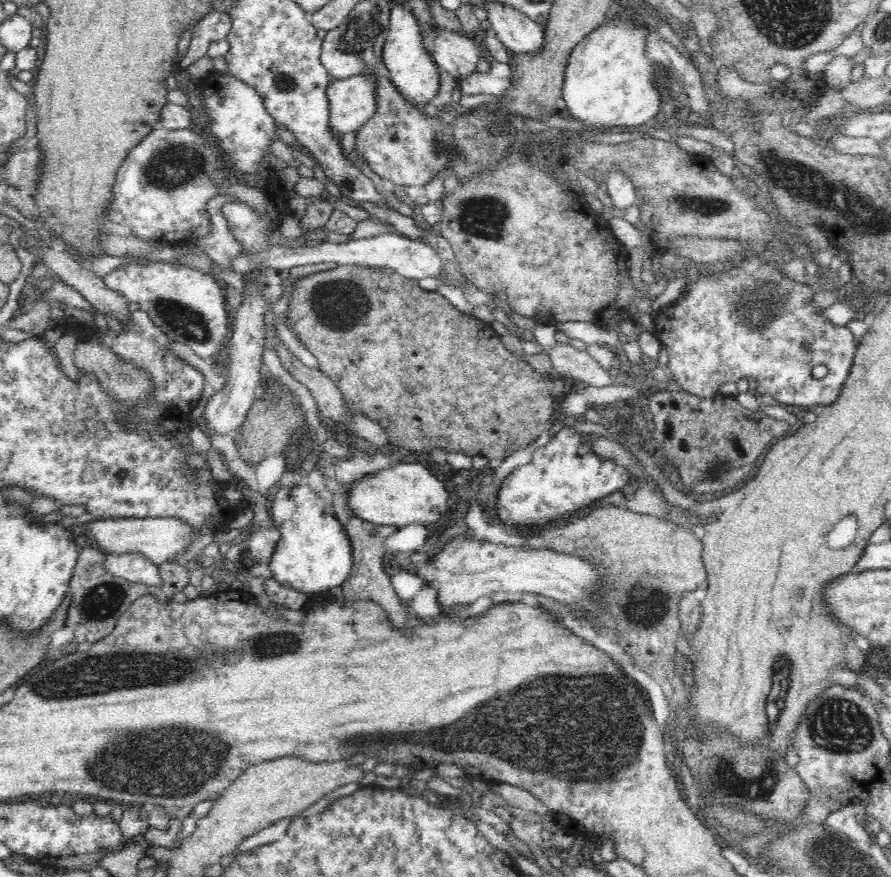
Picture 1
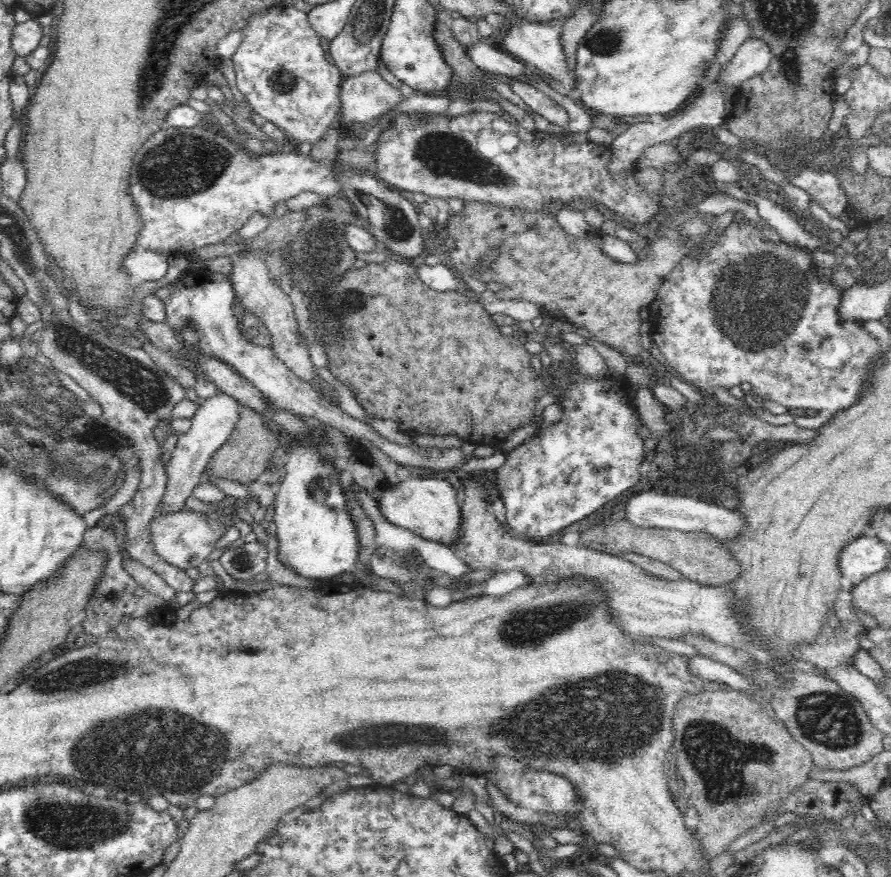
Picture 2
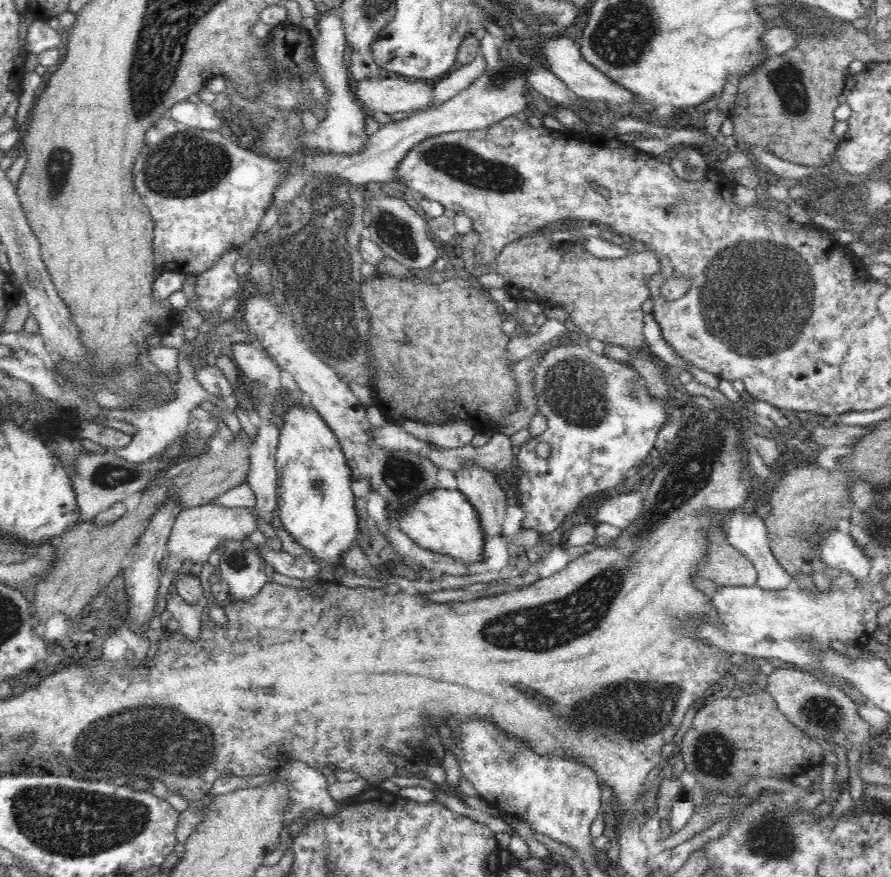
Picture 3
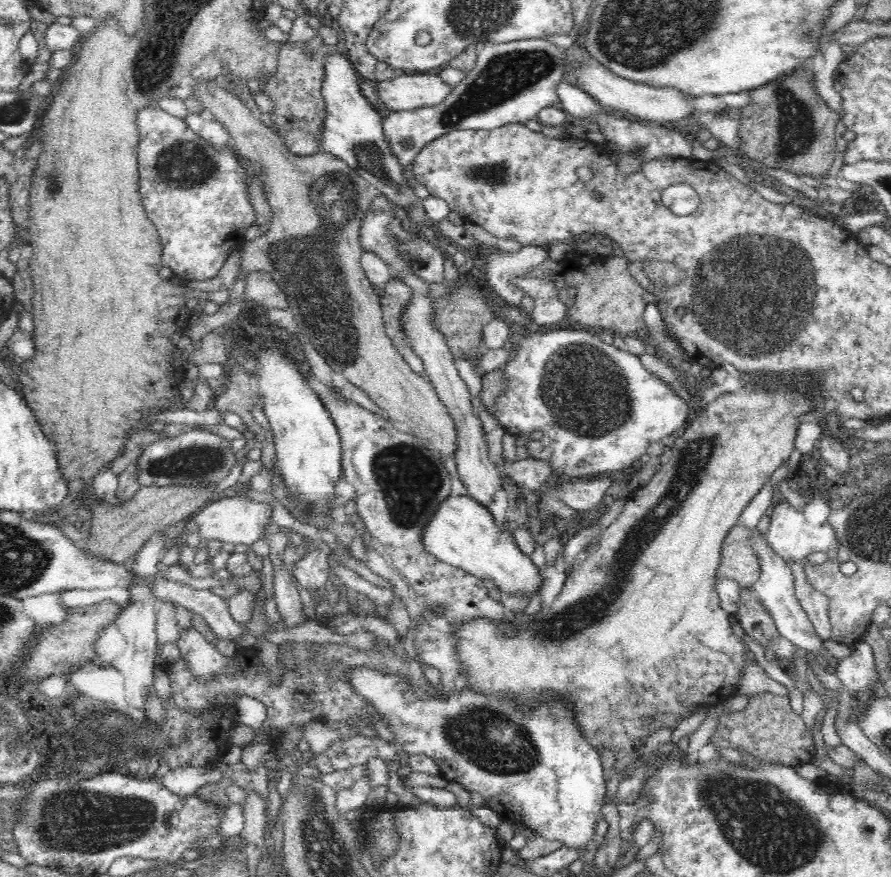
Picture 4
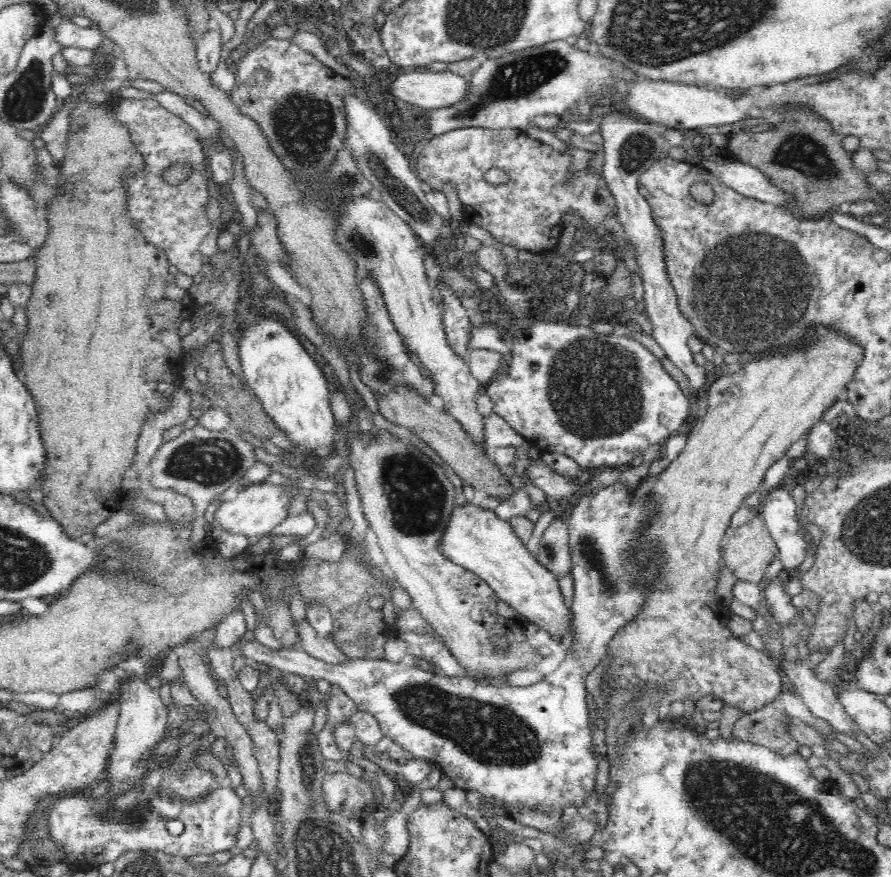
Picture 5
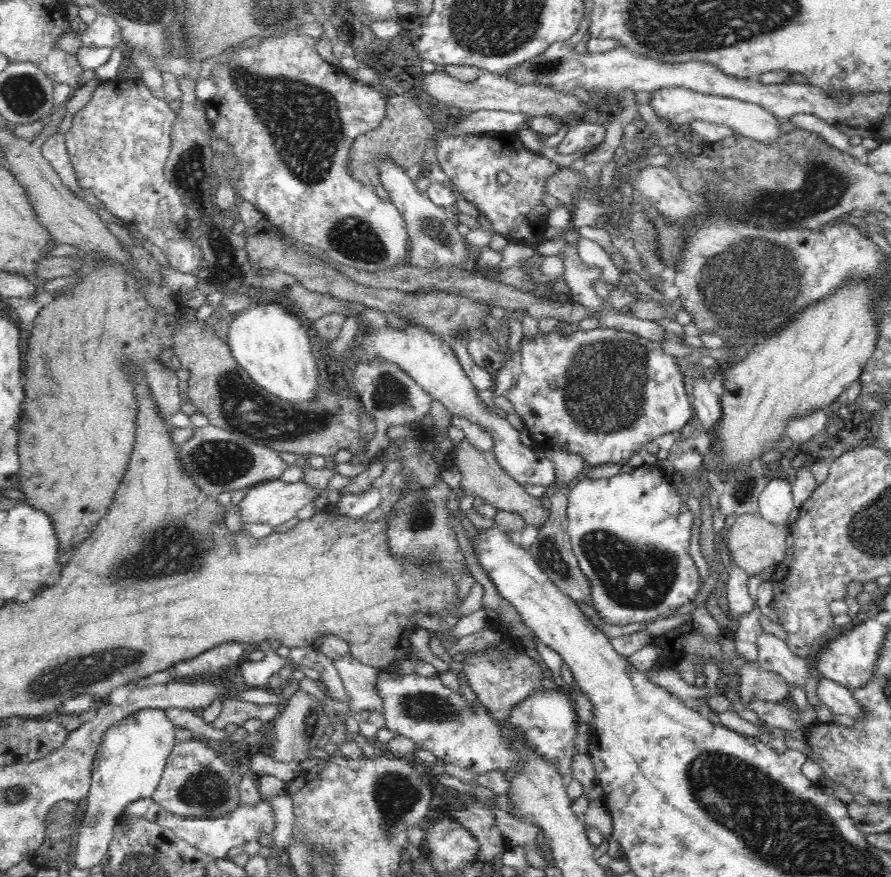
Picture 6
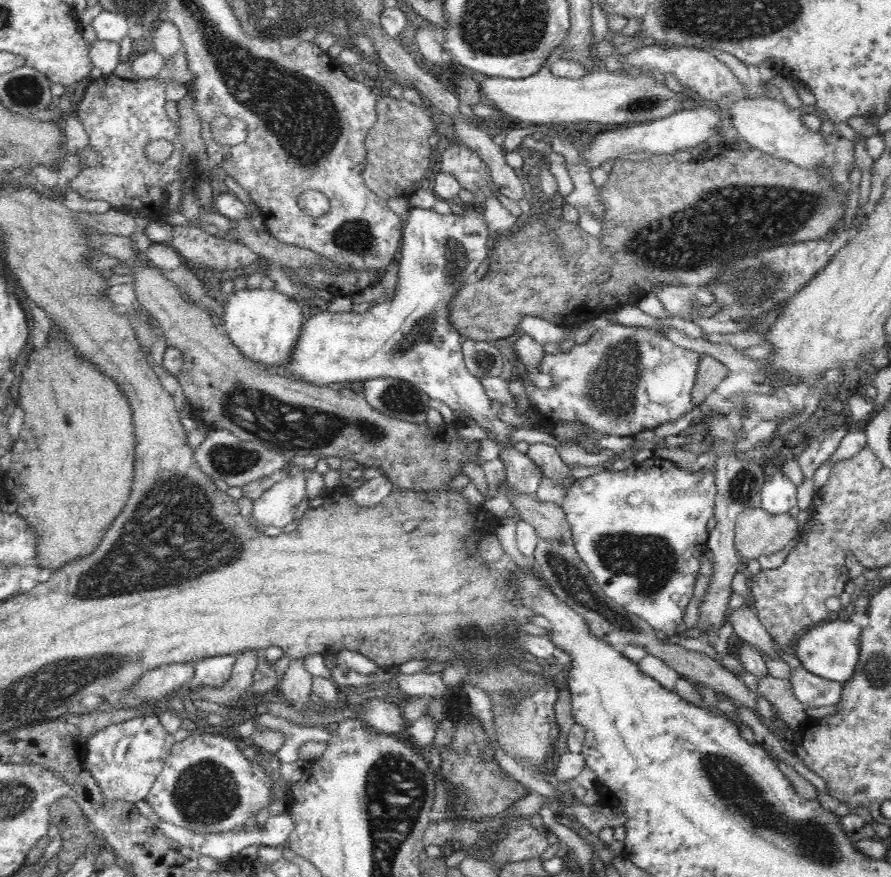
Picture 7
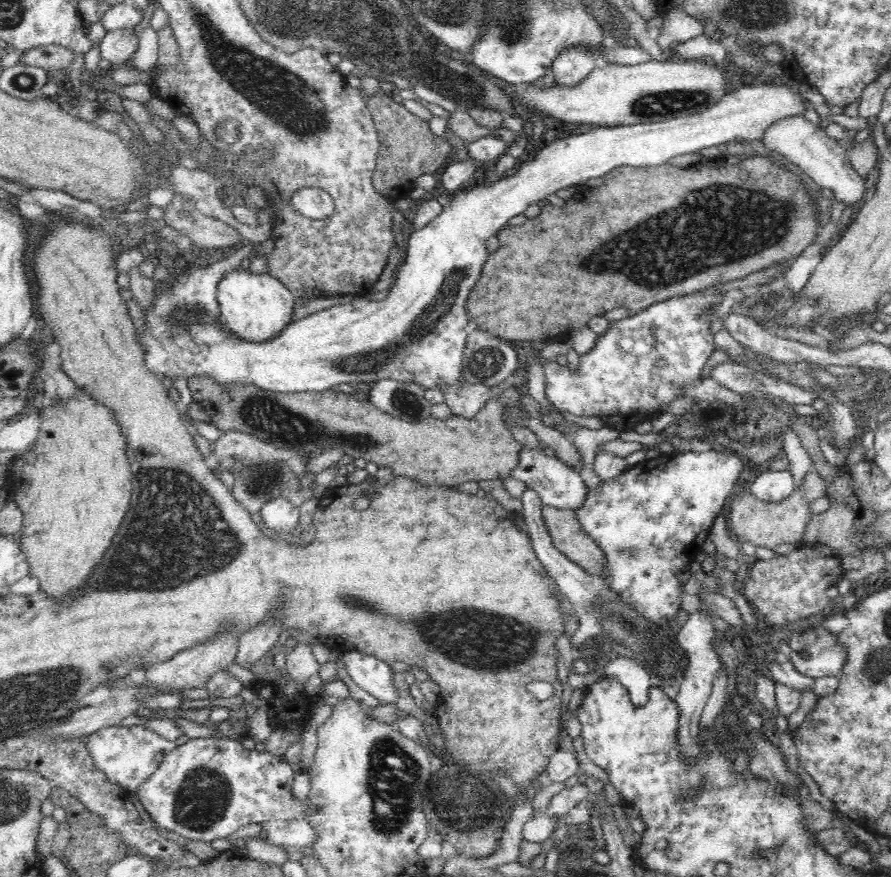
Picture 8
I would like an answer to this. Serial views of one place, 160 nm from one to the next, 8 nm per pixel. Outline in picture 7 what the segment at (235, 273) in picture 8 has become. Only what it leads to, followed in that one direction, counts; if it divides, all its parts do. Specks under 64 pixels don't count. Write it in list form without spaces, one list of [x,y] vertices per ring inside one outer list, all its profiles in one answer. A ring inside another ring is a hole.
[[[244,288],[221,298],[223,331],[244,358],[266,368],[280,368],[292,356],[306,312],[287,294],[271,288]]]

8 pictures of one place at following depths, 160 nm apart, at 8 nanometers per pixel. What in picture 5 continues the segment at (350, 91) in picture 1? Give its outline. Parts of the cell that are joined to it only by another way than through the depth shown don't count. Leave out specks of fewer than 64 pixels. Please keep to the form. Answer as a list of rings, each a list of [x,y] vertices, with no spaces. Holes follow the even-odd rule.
[[[418,70],[412,74],[400,74],[392,82],[389,98],[406,107],[420,106],[434,110],[452,106],[468,94],[468,79],[448,71]]]

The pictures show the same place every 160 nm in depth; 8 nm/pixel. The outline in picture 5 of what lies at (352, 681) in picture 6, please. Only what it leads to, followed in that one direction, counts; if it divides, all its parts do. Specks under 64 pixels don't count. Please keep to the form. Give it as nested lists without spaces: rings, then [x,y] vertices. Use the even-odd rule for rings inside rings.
[[[307,618],[300,623],[294,621],[293,625],[301,638],[302,650],[310,656],[330,664],[343,663],[348,660],[349,657],[340,651],[336,644],[318,635],[316,629],[308,623]]]

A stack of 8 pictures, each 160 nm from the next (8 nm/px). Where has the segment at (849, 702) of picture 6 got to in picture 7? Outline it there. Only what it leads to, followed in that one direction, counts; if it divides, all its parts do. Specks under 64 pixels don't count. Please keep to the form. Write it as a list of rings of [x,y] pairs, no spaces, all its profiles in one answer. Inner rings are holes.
[[[799,667],[791,671],[788,679],[792,683],[792,690],[796,698],[804,707],[837,706],[840,702],[843,684]]]

